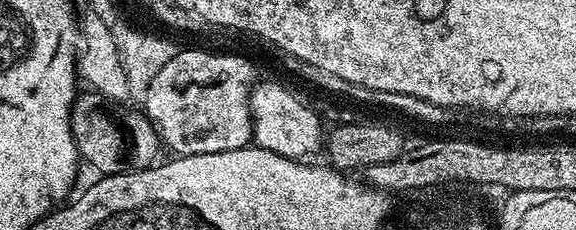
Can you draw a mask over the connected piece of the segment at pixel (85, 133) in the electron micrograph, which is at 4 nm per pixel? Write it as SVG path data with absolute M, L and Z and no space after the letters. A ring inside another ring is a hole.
M93 91L80 94L73 102L70 121L80 158L102 176L150 168L161 152L157 129L142 110L127 111L123 109L125 107L110 110L109 106L110 102L105 97Z

